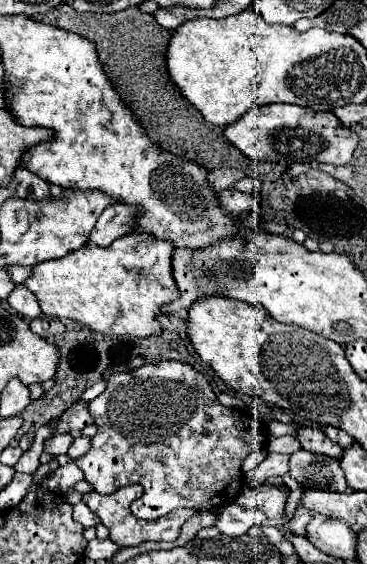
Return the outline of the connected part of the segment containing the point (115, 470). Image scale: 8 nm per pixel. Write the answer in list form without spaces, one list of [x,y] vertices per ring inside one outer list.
[[[161,361],[111,375],[107,389],[89,403],[89,411],[95,417],[99,431],[91,439],[93,445],[89,453],[79,457],[77,465],[99,493],[113,493],[127,483],[143,485],[145,493],[135,507],[135,517],[139,519],[159,519],[179,507],[213,509],[217,505],[233,503],[241,489],[241,483],[233,483],[233,477],[239,479],[239,469],[247,455],[255,449],[265,449],[267,439],[261,421],[249,415],[243,419],[241,411],[221,405],[205,377],[191,365],[179,361]]]

